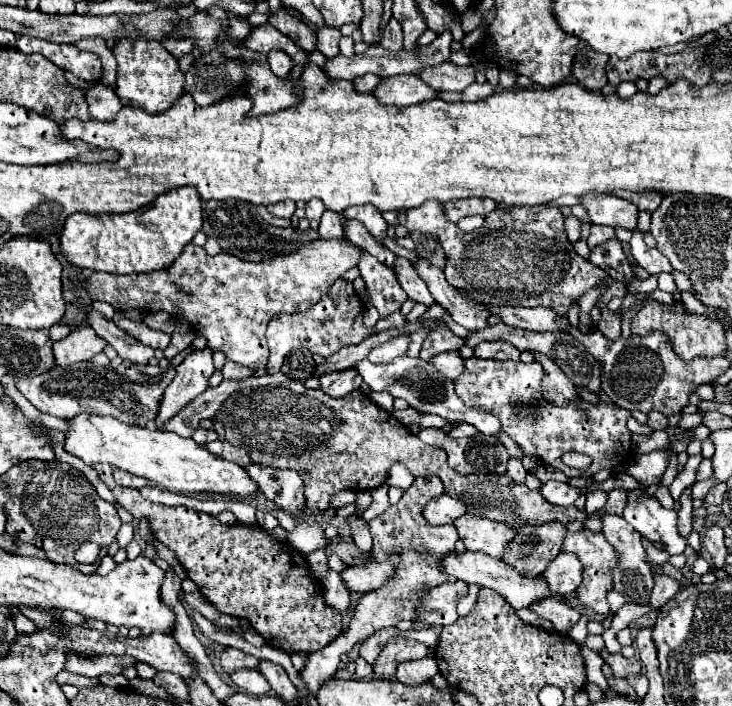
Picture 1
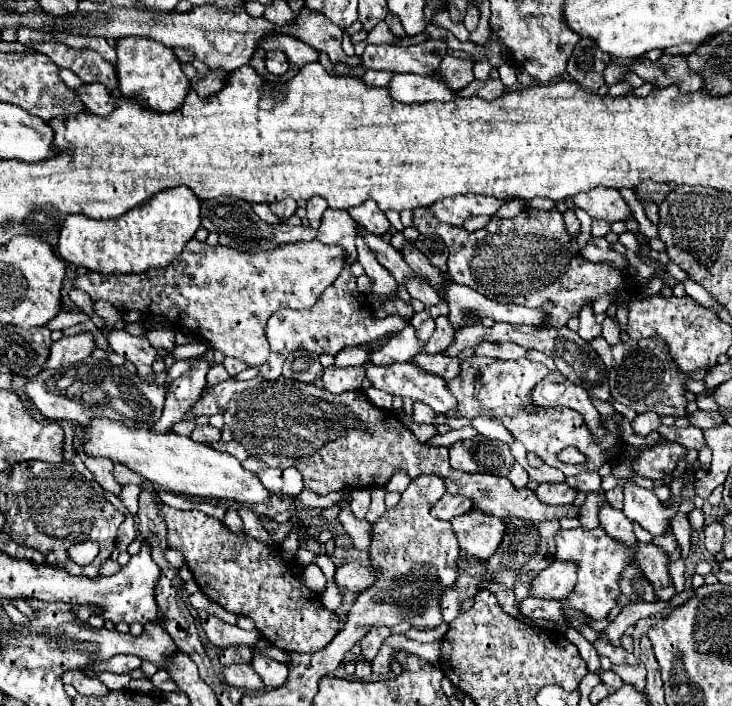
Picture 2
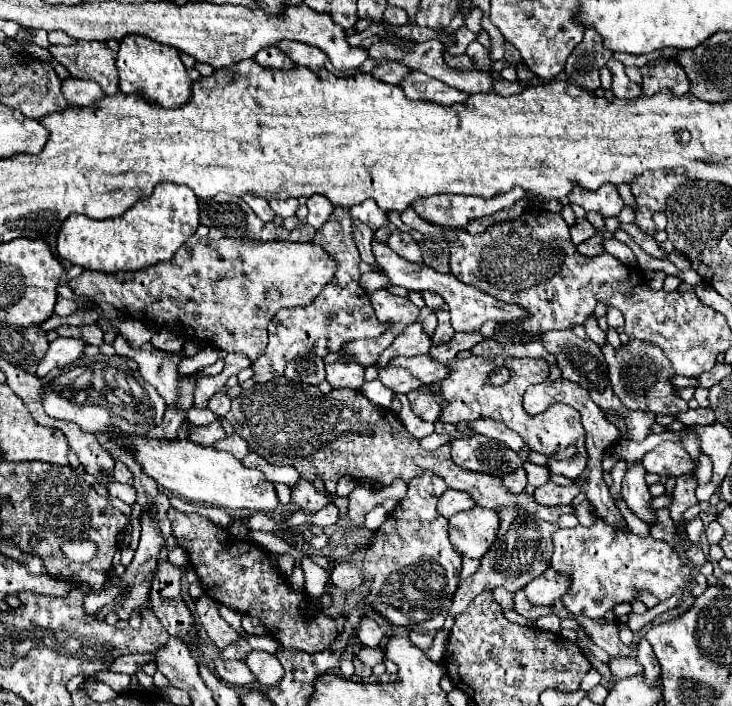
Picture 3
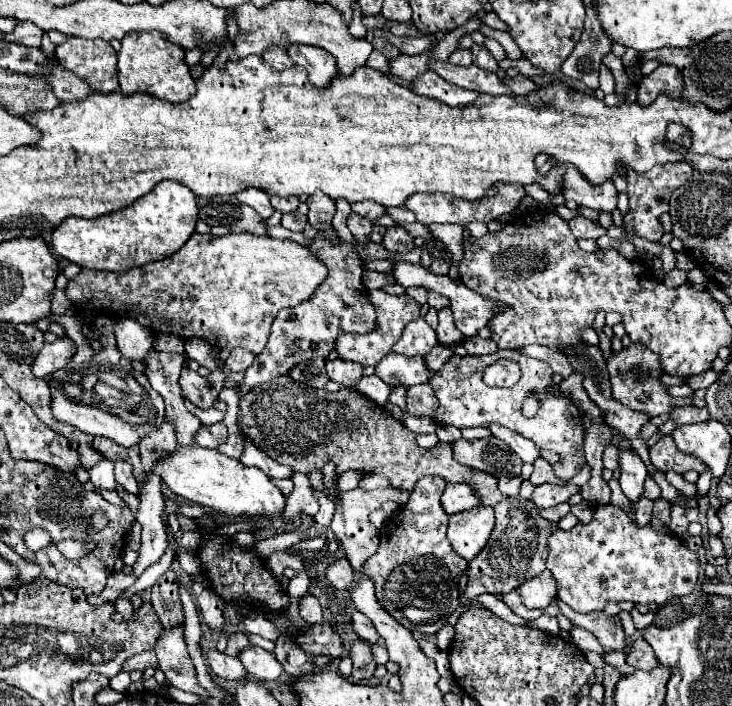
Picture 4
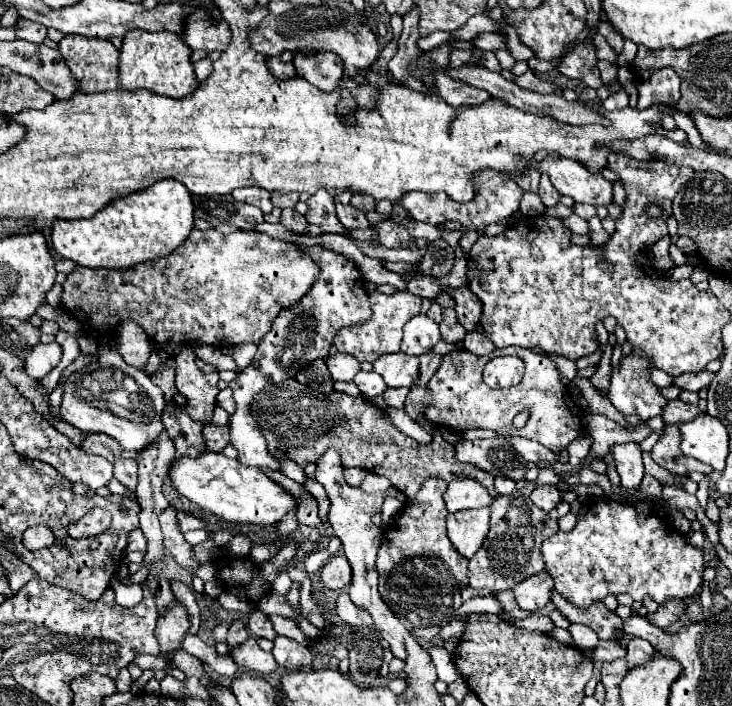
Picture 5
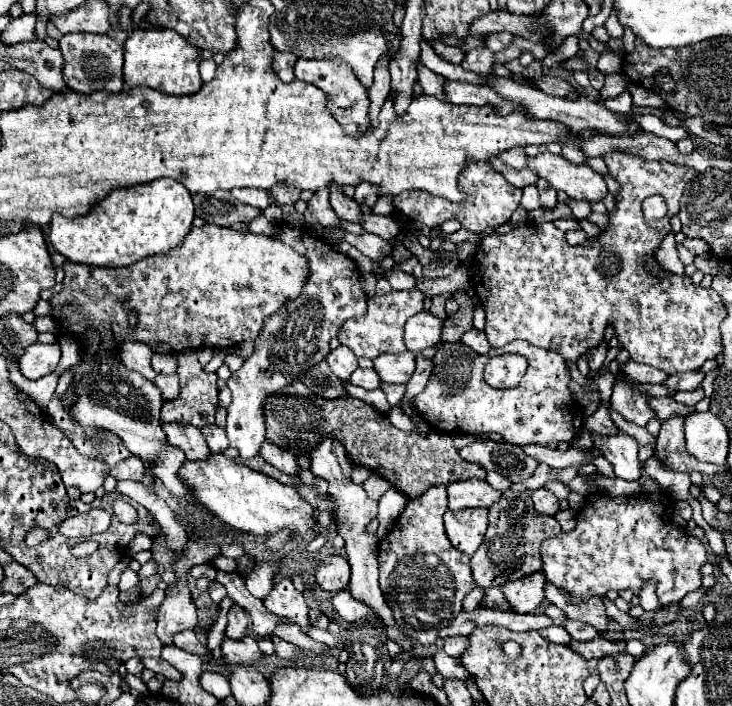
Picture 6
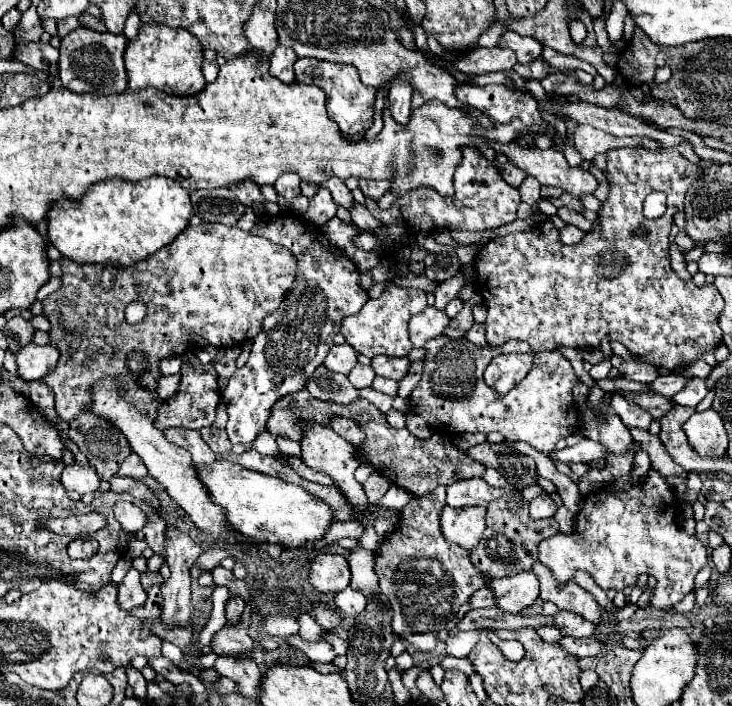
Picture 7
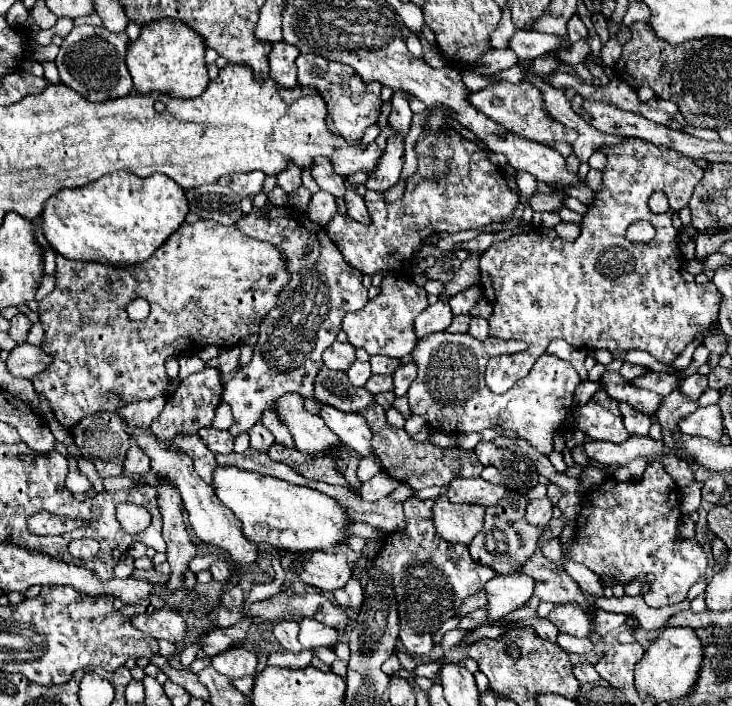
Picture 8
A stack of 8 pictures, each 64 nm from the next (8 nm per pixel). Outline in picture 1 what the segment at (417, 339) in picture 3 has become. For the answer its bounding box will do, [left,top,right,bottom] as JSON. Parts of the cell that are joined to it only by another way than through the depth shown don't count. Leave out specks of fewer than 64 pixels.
[368,336,410,364]

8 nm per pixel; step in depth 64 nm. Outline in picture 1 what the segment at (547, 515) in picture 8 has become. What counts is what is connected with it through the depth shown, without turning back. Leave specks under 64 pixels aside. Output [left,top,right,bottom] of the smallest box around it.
[540,482,580,506]

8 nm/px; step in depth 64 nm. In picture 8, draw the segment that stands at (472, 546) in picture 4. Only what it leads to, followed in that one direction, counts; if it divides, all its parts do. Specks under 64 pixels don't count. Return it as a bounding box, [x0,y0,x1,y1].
[432,496,484,546]

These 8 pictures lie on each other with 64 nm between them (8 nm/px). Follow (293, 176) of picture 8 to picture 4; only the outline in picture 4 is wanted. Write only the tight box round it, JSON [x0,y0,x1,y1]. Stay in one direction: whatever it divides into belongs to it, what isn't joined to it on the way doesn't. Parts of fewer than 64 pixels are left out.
[270,196,300,214]

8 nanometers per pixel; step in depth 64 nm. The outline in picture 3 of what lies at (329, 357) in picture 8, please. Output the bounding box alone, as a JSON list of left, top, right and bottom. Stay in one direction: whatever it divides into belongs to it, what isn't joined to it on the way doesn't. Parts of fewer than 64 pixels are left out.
[326,362,364,390]

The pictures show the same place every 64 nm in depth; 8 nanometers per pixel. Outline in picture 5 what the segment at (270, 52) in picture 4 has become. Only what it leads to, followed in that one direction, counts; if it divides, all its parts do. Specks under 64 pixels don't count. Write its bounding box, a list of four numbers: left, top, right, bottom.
[268,50,296,78]

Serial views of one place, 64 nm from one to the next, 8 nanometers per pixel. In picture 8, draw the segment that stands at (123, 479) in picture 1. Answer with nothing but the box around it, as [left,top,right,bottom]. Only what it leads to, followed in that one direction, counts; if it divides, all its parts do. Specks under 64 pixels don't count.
[124,446,148,476]

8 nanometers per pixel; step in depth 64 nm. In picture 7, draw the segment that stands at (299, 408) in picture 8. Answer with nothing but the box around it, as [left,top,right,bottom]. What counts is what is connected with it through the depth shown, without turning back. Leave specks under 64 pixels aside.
[300,426,370,516]

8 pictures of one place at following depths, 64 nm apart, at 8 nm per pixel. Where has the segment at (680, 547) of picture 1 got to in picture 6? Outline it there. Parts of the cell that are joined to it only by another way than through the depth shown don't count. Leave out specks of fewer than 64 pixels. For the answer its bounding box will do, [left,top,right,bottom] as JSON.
[594,432,642,482]

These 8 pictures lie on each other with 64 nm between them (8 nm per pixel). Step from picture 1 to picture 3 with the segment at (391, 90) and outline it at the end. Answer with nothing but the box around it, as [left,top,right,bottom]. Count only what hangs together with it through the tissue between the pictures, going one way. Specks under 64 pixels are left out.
[398,72,468,104]

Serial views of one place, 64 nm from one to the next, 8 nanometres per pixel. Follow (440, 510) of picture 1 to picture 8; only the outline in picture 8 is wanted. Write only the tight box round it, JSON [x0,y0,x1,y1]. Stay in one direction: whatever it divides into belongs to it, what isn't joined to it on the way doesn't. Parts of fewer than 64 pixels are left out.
[448,478,506,506]

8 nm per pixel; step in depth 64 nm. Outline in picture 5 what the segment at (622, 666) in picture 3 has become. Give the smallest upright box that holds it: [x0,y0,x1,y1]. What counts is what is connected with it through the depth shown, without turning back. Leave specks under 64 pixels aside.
[586,642,626,662]

